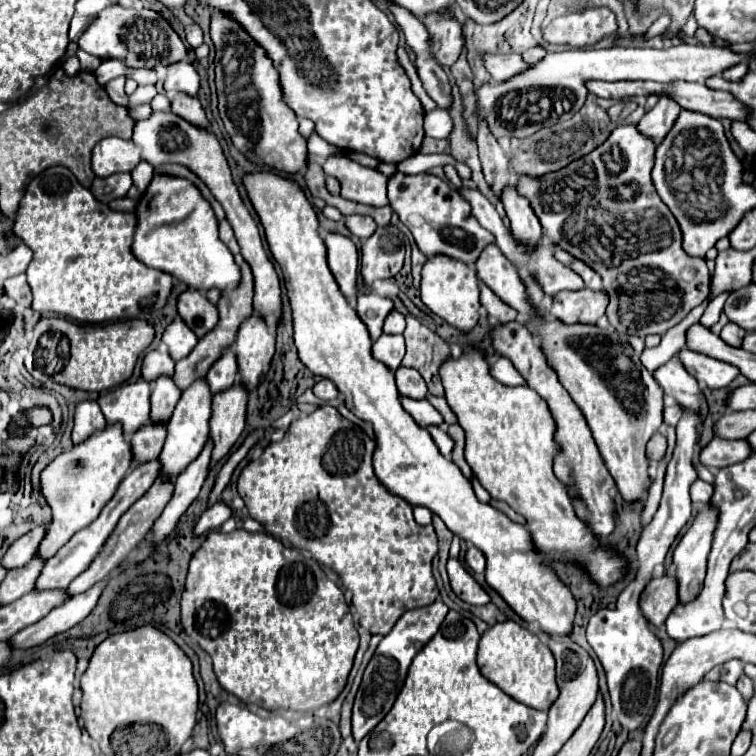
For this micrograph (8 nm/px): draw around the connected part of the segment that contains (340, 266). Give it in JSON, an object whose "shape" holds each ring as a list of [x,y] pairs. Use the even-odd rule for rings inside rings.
{"shape":[[[325,233],[323,241],[327,245],[329,253],[329,269],[341,287],[341,293],[345,297],[357,297],[357,279],[359,279],[359,255],[357,247],[351,239],[337,235],[337,233]]]}

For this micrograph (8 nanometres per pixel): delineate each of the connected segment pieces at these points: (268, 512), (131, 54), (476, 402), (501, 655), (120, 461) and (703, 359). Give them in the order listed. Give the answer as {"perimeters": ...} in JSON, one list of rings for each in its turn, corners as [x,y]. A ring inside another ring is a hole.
{"perimeters":[[[[323,405],[323,407],[319,407],[317,411],[313,411],[311,415],[301,417],[301,419],[295,419],[281,441],[267,445],[267,449],[263,451],[263,455],[261,455],[259,459],[251,461],[251,463],[241,471],[237,487],[239,487],[241,499],[245,501],[245,507],[247,507],[249,515],[251,515],[255,521],[259,521],[267,533],[271,533],[271,535],[275,535],[275,537],[285,537],[285,539],[289,539],[295,549],[299,549],[299,551],[301,551],[301,549],[309,551],[309,553],[315,557],[315,561],[319,561],[319,563],[323,563],[323,565],[327,565],[327,567],[331,567],[333,571],[339,573],[343,587],[349,589],[351,595],[353,595],[351,601],[353,601],[355,609],[357,609],[359,615],[361,615],[361,621],[359,621],[359,623],[361,623],[363,629],[367,629],[371,635],[387,635],[387,633],[391,631],[391,627],[397,623],[397,619],[399,619],[405,611],[415,609],[415,607],[431,605],[431,603],[437,599],[439,591],[437,591],[437,585],[435,585],[435,577],[433,577],[433,573],[431,573],[431,561],[433,561],[433,557],[437,555],[437,535],[435,535],[435,531],[433,531],[431,525],[423,527],[423,525],[417,525],[417,523],[415,523],[415,519],[413,519],[413,509],[411,509],[411,505],[409,505],[407,501],[403,501],[401,497],[395,497],[393,493],[387,493],[387,489],[383,489],[381,481],[375,477],[375,471],[373,471],[373,461],[371,461],[373,451],[375,451],[375,441],[373,441],[371,437],[367,437],[367,433],[365,433],[363,429],[359,429],[357,425],[353,425],[351,421],[347,421],[335,407]]],[[[111,5],[99,13],[99,17],[81,35],[79,49],[99,59],[117,57],[117,59],[125,59],[131,67],[149,67],[149,69],[167,67],[187,57],[187,49],[183,41],[159,13],[147,9],[139,9],[139,11],[125,9],[119,5]]],[[[477,347],[461,353],[461,357],[449,357],[441,363],[439,373],[447,403],[465,431],[465,459],[489,495],[505,501],[527,519],[527,529],[544,556],[557,551],[557,559],[579,563],[601,587],[619,581],[627,561],[623,555],[595,545],[593,533],[573,511],[567,487],[553,473],[557,443],[553,439],[555,421],[547,403],[529,387],[509,387],[493,379],[485,353]]],[[[515,621],[497,623],[481,635],[477,665],[483,677],[487,677],[509,697],[513,697],[519,703],[525,703],[527,707],[547,711],[559,695],[559,689],[555,683],[553,653],[549,651],[547,645],[541,643],[541,639],[535,633],[531,633],[529,629],[521,627]]],[[[115,423],[115,425],[105,425],[105,429],[93,433],[87,441],[73,445],[71,451],[63,451],[41,471],[41,495],[45,497],[47,505],[53,511],[53,521],[37,549],[37,555],[43,561],[51,559],[57,553],[57,549],[71,539],[71,535],[75,535],[79,529],[87,527],[89,523],[95,521],[95,517],[99,517],[101,509],[115,495],[115,489],[123,481],[131,463],[133,463],[131,443],[123,435],[123,427]],[[67,487],[69,487],[69,499],[65,497]],[[63,535],[69,535],[69,539],[61,539]]],[[[689,349],[679,351],[679,361],[689,375],[693,375],[699,383],[705,383],[709,389],[723,389],[739,375],[739,369],[735,369],[733,365],[715,361],[703,353],[695,353]]]]}

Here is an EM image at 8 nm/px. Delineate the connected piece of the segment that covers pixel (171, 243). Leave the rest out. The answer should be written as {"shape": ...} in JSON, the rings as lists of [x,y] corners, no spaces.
{"shape":[[[155,175],[147,191],[137,203],[137,231],[133,237],[133,255],[153,267],[161,269],[191,289],[227,289],[239,283],[239,267],[231,251],[217,235],[217,219],[211,205],[201,191],[187,179]]]}

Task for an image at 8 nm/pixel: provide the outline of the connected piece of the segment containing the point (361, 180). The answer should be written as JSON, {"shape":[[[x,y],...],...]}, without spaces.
{"shape":[[[345,151],[331,155],[323,163],[323,171],[327,175],[333,175],[333,177],[327,177],[327,189],[331,195],[339,195],[339,189],[341,189],[341,197],[345,197],[349,201],[365,203],[365,205],[373,205],[373,207],[389,205],[387,177],[383,173],[379,173],[377,169],[363,167],[357,161],[349,159],[349,155]]]}

